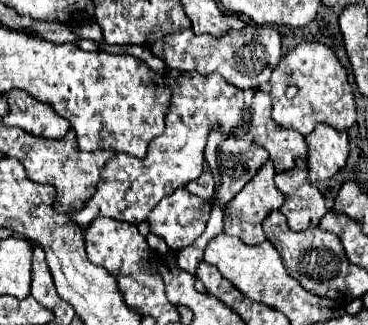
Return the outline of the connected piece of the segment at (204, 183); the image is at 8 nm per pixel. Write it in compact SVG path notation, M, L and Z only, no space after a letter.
M206 167L198 179L194 179L192 183L188 183L186 189L192 195L198 195L202 199L212 199L212 195L214 195L214 175L212 175L210 167Z

